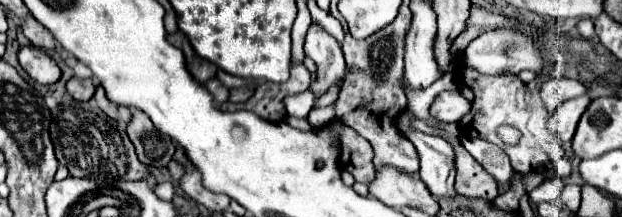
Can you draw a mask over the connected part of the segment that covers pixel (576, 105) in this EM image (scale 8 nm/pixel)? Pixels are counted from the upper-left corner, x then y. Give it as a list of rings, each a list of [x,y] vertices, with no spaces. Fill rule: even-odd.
[[[581,95],[581,97],[575,97],[575,99],[569,99],[565,101],[549,119],[549,131],[553,135],[557,135],[563,143],[565,141],[571,141],[573,139],[573,133],[575,133],[575,127],[579,123],[579,117],[583,115],[583,111],[587,109],[587,105],[591,103],[591,97],[589,95]]]

